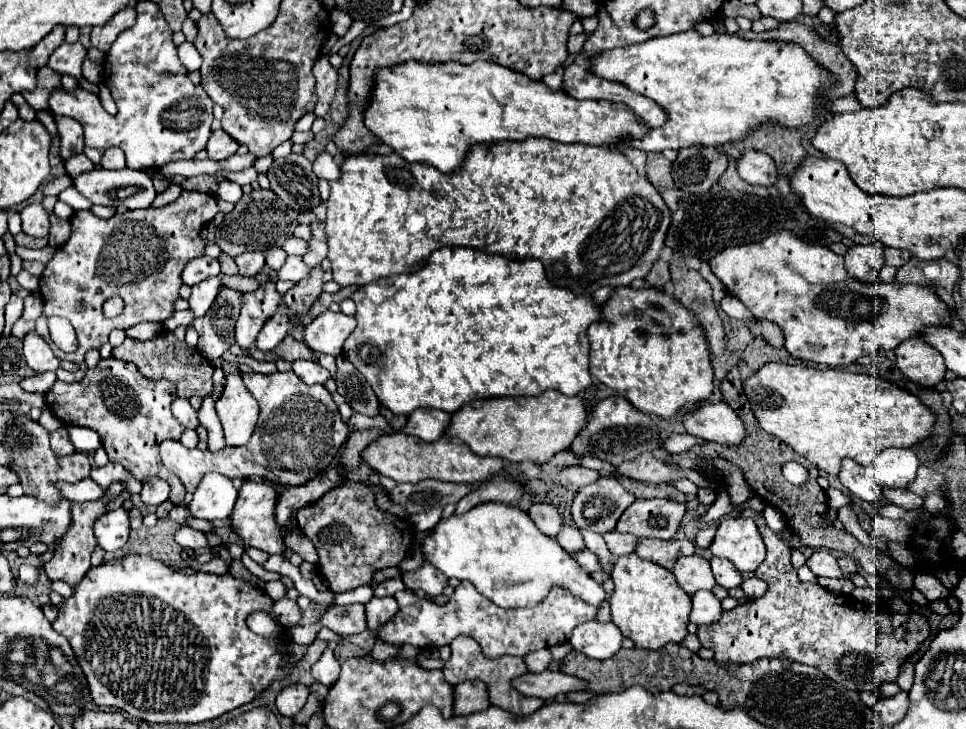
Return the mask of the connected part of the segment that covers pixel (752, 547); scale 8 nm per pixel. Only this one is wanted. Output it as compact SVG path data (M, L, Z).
M726 517L710 545L712 555L730 559L738 571L756 571L766 557L764 541L750 517Z

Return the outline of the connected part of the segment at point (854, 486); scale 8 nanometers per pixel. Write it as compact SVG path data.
M852 459L842 461L842 471L838 475L838 479L842 481L842 485L846 489L850 489L856 497L878 505L882 499L882 489L878 489L878 485L874 485L874 481L870 481L864 473L864 467L858 465Z

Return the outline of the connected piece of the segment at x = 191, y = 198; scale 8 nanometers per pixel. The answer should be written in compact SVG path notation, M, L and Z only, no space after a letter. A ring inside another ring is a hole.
M182 191L182 195L156 209L118 211L112 219L100 219L92 211L76 211L70 217L72 235L56 249L54 257L42 271L40 297L44 313L36 321L42 339L52 341L46 319L56 315L72 323L78 337L78 351L64 353L48 343L58 359L82 363L90 349L100 349L112 329L128 329L142 321L166 321L174 313L174 301L180 297L182 269L186 261L204 255L204 239L200 231L218 213L218 203L210 193ZM110 295L124 299L124 311L114 319L104 319L102 305Z

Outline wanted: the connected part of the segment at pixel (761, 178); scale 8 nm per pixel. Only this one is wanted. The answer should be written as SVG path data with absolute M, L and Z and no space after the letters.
M744 151L738 161L736 161L736 169L738 169L738 175L752 183L752 185L764 185L764 187L770 187L776 183L776 165L772 161L770 155L762 153L762 151Z

